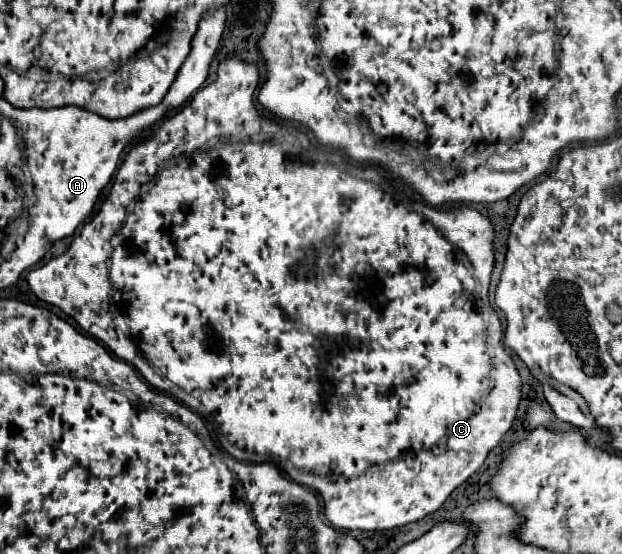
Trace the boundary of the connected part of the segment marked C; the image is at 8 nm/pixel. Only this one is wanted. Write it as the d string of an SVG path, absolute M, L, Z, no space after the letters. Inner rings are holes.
M233 56L221 60L215 82L195 92L185 108L181 108L175 116L165 118L149 138L141 140L127 152L123 164L117 170L113 188L99 212L91 216L91 220L81 228L79 236L61 256L51 258L39 268L33 268L27 274L27 282L39 300L61 308L79 324L83 332L89 332L91 338L103 342L117 358L133 364L133 368L137 368L137 372L143 374L151 386L161 392L171 392L171 396L191 406L207 422L215 424L221 446L233 458L243 462L271 462L291 476L293 482L317 492L327 508L325 518L335 528L389 530L417 522L429 512L439 510L449 494L483 466L489 450L495 448L503 434L511 428L521 400L521 376L513 358L503 348L499 316L487 298L495 264L495 228L487 216L471 206L423 210L419 200L409 196L403 186L399 186L397 180L391 180L383 170L379 174L377 166L371 166L369 180L365 168L363 176L355 176L351 164L345 156L341 156L341 152L327 148L325 154L325 146L311 138L309 132L261 116L253 102L257 84L257 64ZM259 132L263 138L271 140L251 140L257 138Z

